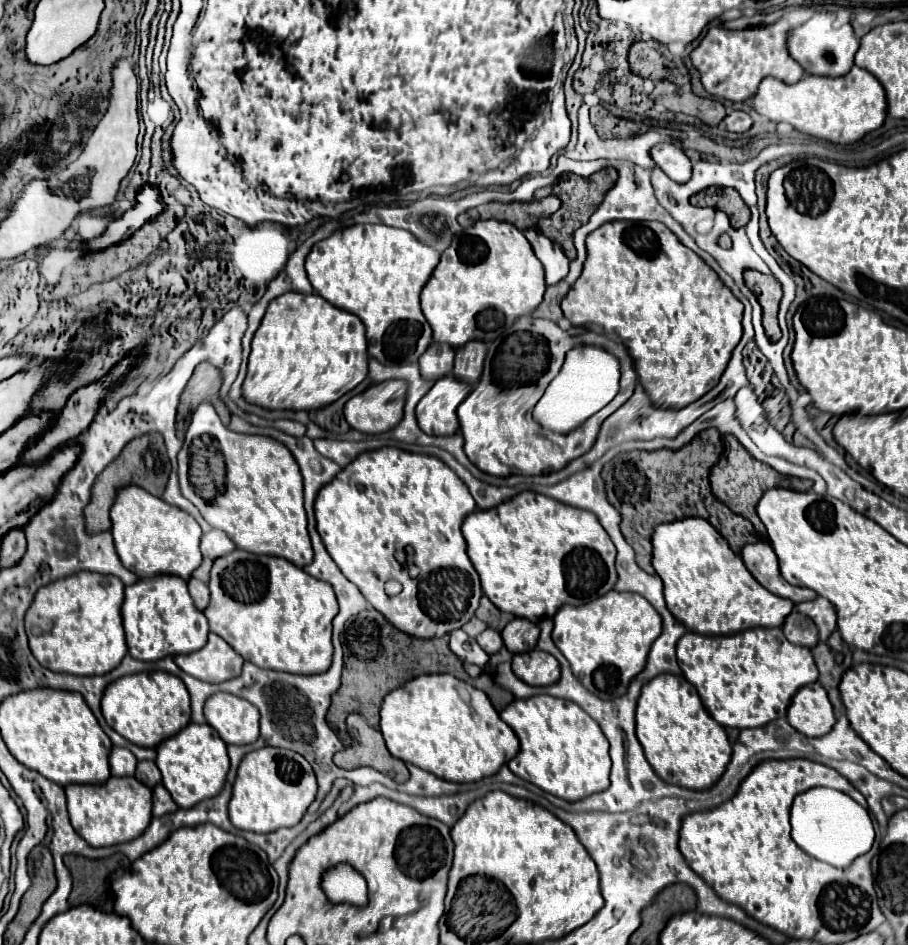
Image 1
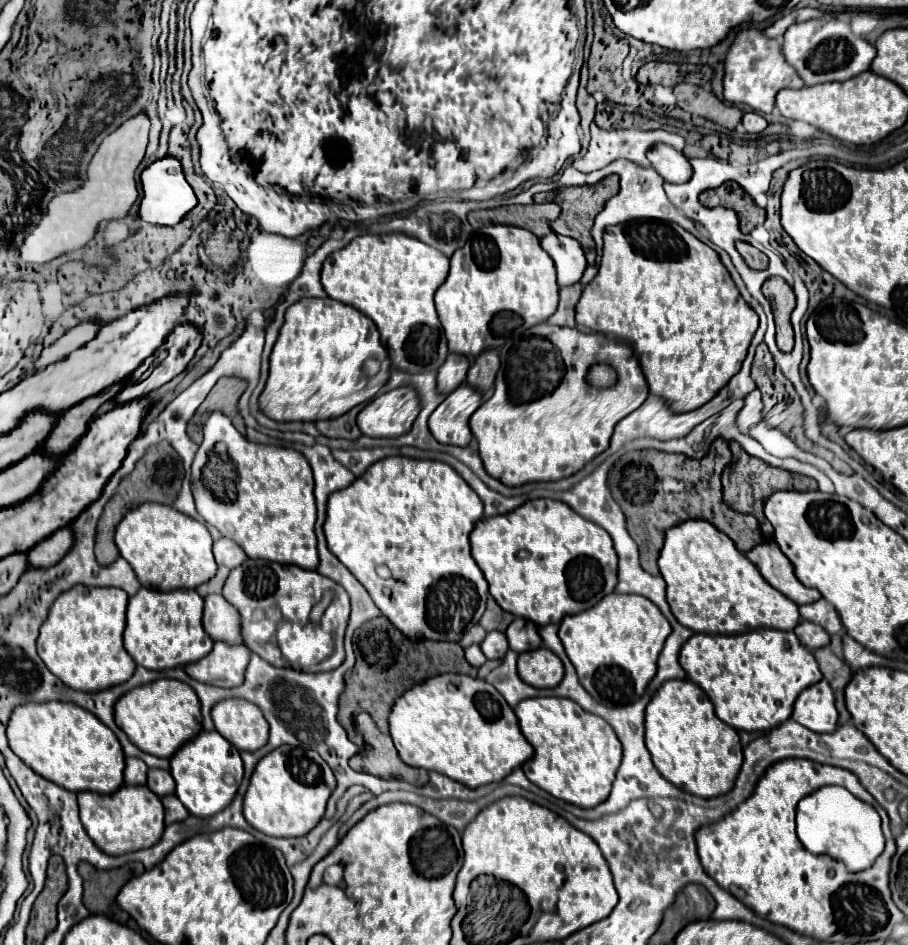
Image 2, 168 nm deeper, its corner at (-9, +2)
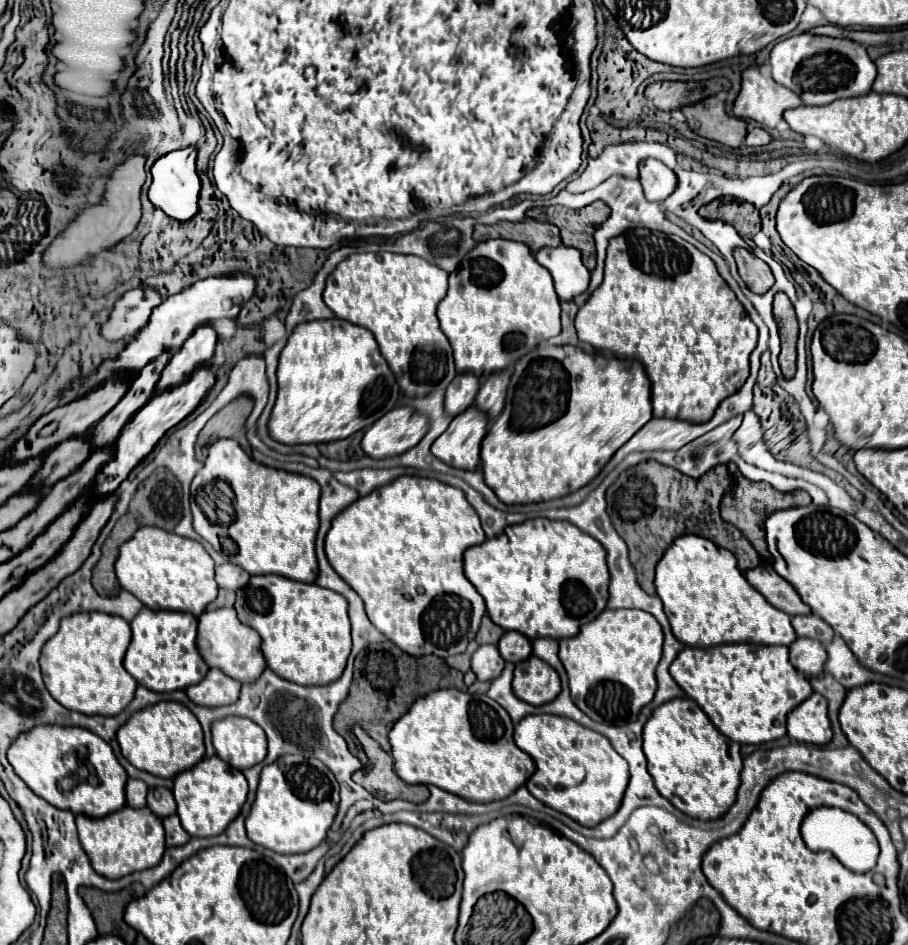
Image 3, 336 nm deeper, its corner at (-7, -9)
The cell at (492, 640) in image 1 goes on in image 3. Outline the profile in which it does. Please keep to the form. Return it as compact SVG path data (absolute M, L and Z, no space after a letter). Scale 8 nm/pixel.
M480 645L472 655L472 671L480 681L496 679L504 669L504 659L498 653L496 645Z

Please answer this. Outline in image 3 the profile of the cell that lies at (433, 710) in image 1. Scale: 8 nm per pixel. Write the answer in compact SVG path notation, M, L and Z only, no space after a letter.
M442 689L424 695L394 723L388 733L394 757L394 769L406 783L436 785L466 801L498 801L522 787L536 771L532 757L520 751L512 739L512 721L508 713L488 695L470 695L458 689Z

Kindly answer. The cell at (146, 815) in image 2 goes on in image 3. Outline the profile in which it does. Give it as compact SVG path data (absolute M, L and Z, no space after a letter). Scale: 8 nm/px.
M130 805L114 811L102 819L90 819L86 815L76 815L80 843L90 857L90 863L96 873L118 879L132 871L142 871L158 865L164 853L164 827L162 819L154 815L148 807L134 809Z

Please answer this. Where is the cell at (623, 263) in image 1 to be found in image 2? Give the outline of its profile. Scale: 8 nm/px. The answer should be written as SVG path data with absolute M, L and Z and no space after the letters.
M632 220L604 230L602 264L596 280L582 292L576 306L576 322L582 330L630 340L650 394L664 398L674 412L696 410L710 402L740 372L750 340L758 328L756 312L740 296L718 254L682 226L662 220Z

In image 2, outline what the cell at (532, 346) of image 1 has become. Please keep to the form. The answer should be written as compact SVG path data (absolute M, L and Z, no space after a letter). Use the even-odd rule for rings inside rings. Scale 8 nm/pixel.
M538 324L538 326L532 326L528 332L524 332L522 338L516 338L516 340L510 340L508 344L504 344L504 348L500 348L500 358L502 358L502 368L500 368L500 372L496 376L494 394L492 394L490 400L486 400L476 410L476 414L472 414L470 428L472 428L474 438L478 440L480 458L484 462L486 472L492 478L500 480L502 484L506 484L506 486L522 486L522 484L528 484L528 482L552 482L552 480L562 480L562 478L568 478L568 476L576 474L578 470L584 468L586 462L590 462L594 456L602 454L608 448L610 436L614 432L614 426L624 416L628 416L630 412L634 412L636 408L640 408L640 404L644 404L644 400L648 398L648 384L646 384L646 378L642 374L642 368L638 364L638 358L632 352L632 348L628 344L624 344L624 342L608 340L602 334L584 334L584 332L576 330L576 328L560 328L560 326L550 326L550 324ZM596 364L608 364L608 366L612 366L614 372L616 372L616 384L612 384L610 388L596 388L596 386L588 384L586 382L586 374Z

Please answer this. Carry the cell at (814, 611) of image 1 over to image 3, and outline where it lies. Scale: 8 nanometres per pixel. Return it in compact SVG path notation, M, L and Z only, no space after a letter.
M816 613L792 617L792 627L794 627L794 631L796 631L798 637L818 639L822 645L828 645L830 639L834 637L832 627L824 619L820 619Z

